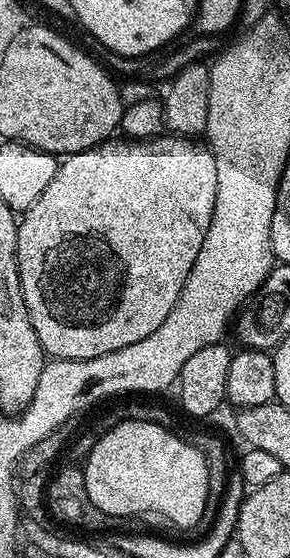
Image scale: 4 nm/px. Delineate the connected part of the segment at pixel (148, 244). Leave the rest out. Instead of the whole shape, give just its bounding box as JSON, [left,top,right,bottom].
[18,136,218,360]

